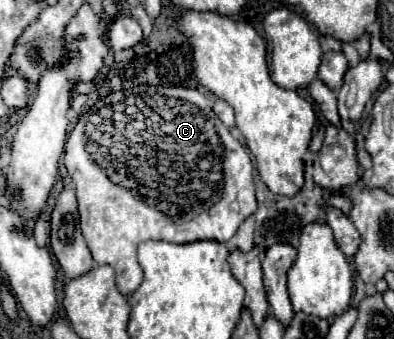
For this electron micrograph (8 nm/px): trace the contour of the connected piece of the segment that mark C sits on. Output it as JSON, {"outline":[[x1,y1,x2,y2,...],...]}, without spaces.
{"outline":[[135,85,131,89,109,93,89,107,65,141,63,165,75,187,79,203,79,225,87,247,97,265,111,265,117,273,117,289,123,295,133,293,139,283,137,245,149,239,183,243,187,239,167,239,165,223,189,223,199,213,213,207,223,197,235,201,235,213,255,213,253,165,245,147,215,117,213,103,197,89]]}

